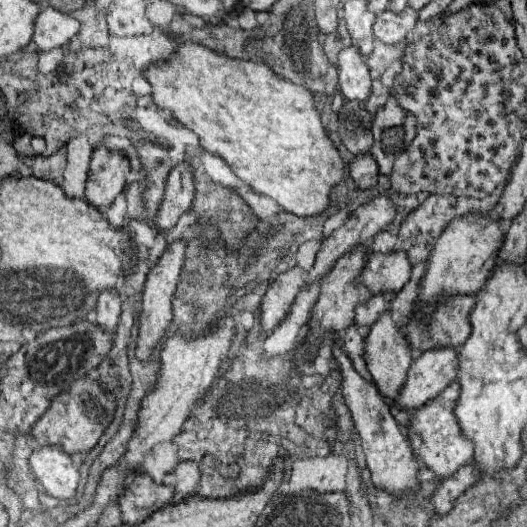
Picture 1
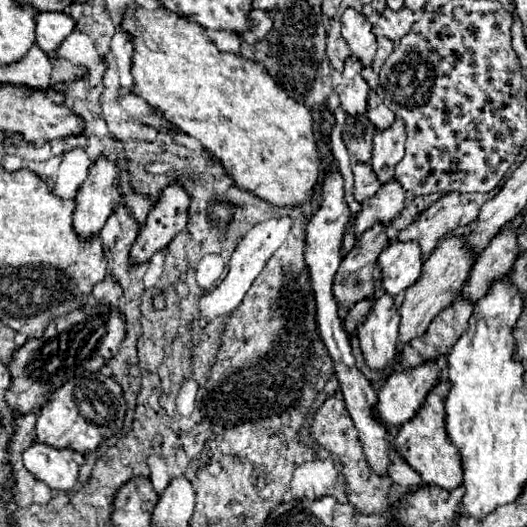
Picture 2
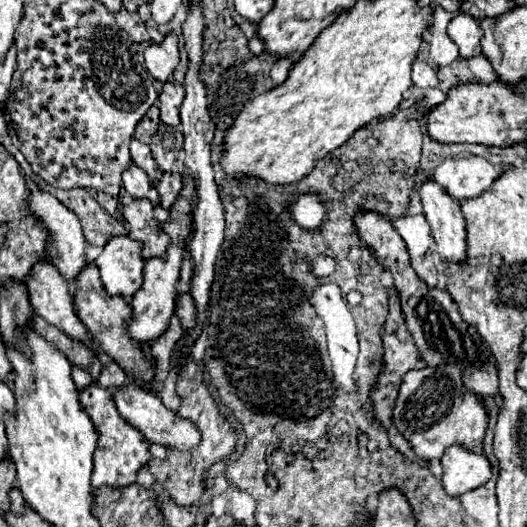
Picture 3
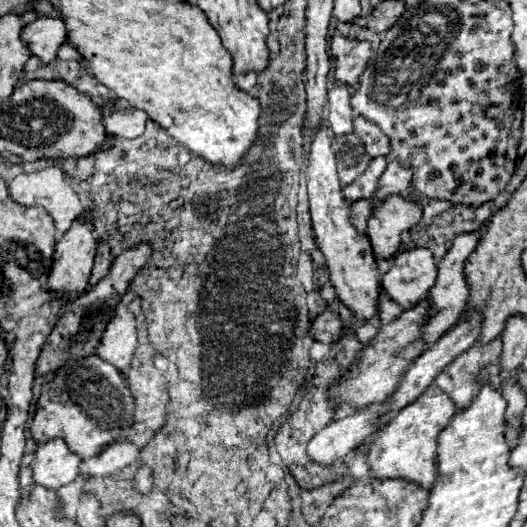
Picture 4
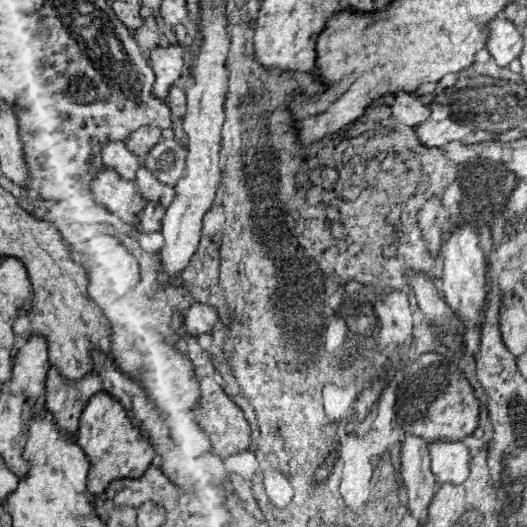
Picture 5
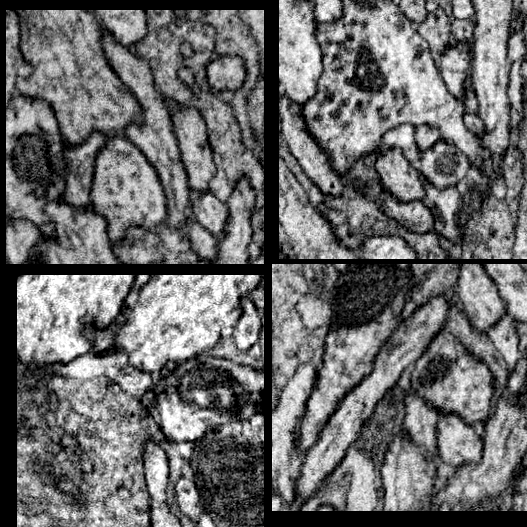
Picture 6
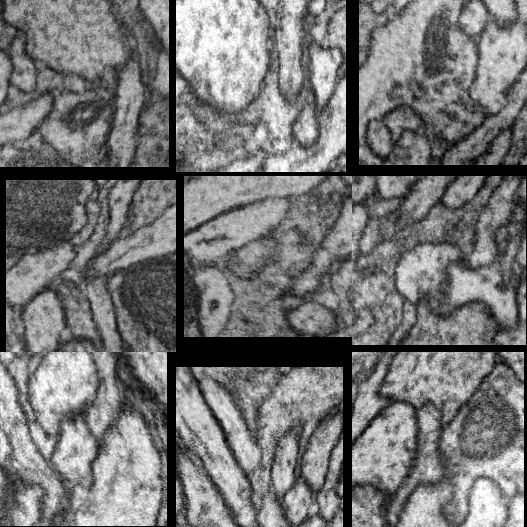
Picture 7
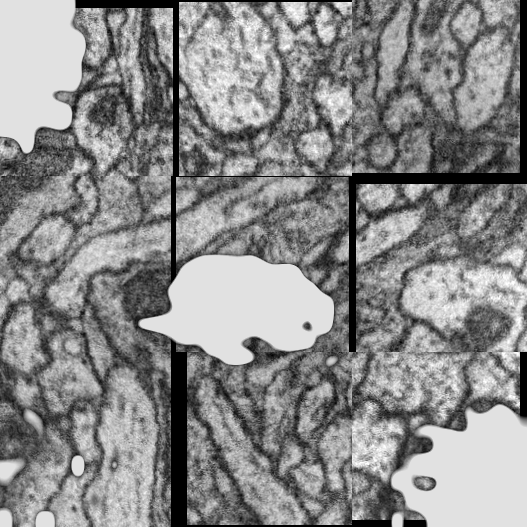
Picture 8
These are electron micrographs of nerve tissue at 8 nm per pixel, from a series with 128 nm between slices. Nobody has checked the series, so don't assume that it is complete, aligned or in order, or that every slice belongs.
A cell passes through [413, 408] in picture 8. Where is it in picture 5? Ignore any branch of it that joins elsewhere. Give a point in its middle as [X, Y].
[64, 313]

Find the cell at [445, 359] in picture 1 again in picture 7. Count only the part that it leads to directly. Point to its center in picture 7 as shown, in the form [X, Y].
[298, 498]

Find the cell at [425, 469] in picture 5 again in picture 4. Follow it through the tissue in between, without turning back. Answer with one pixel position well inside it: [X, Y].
[87, 515]

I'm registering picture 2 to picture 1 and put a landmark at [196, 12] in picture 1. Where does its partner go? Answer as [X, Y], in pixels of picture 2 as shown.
[197, 8]

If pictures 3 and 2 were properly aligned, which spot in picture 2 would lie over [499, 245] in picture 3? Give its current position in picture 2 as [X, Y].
[31, 251]

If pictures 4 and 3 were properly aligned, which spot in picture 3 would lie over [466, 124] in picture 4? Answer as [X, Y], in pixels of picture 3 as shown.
[68, 113]

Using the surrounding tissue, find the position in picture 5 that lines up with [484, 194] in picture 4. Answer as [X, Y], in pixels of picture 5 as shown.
[38, 194]

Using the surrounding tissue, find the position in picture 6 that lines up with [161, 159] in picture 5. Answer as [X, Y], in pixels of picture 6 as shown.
[444, 153]

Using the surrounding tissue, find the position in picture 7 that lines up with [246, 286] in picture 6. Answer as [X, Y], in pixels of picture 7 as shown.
[27, 22]

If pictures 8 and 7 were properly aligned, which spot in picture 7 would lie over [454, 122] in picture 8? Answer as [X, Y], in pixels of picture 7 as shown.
[454, 118]

